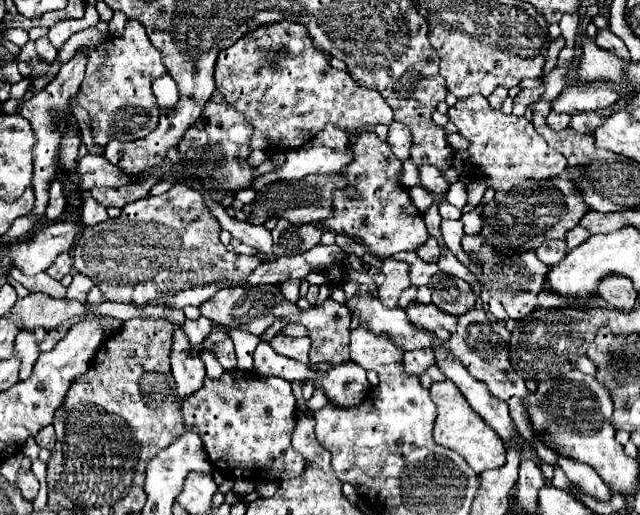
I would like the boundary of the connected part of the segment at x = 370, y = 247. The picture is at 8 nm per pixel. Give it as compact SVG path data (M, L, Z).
M372 130L356 132L356 136L350 138L350 150L354 156L352 162L338 172L348 180L348 186L332 192L332 216L320 220L320 226L360 240L360 244L380 260L398 252L418 250L430 236L426 232L422 212L412 204L408 190L402 190L398 184L402 162L396 160L388 144Z

